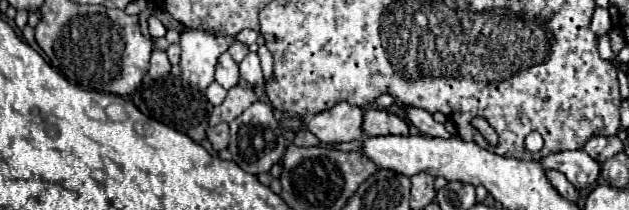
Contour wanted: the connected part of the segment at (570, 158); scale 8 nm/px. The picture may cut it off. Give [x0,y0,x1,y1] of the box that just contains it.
[539,150,601,188]

